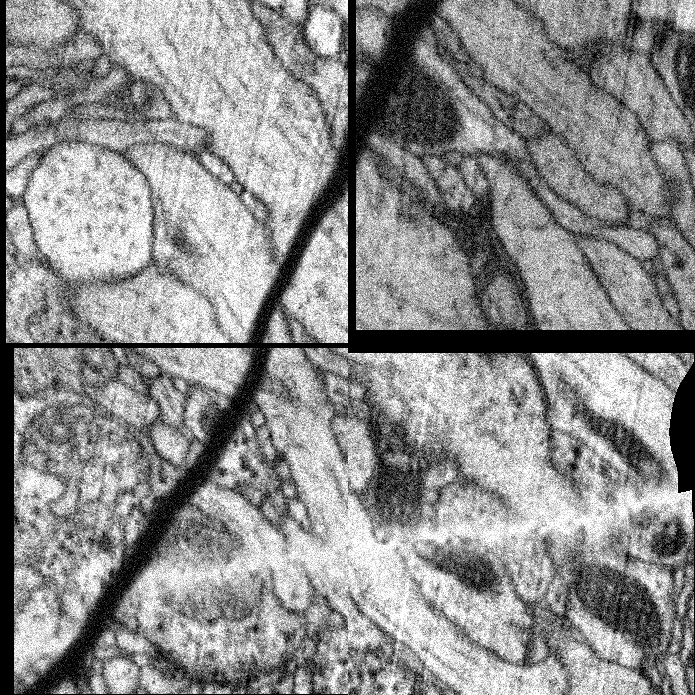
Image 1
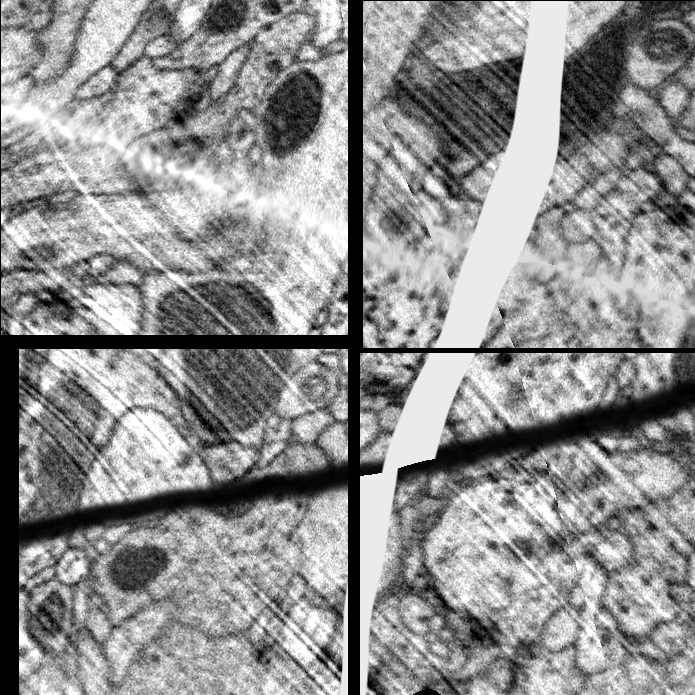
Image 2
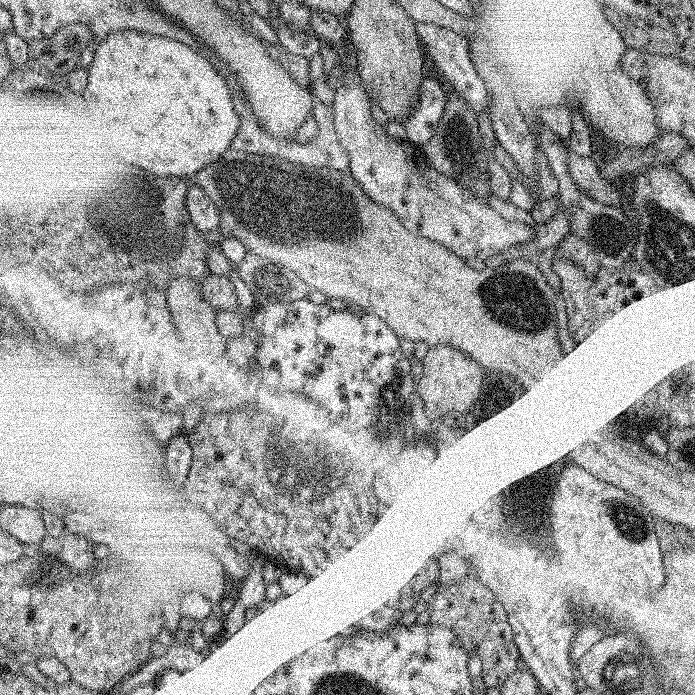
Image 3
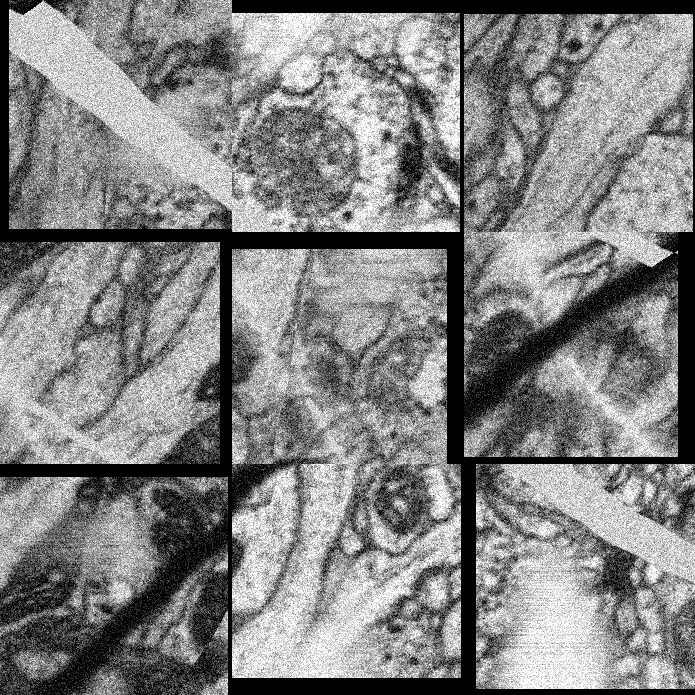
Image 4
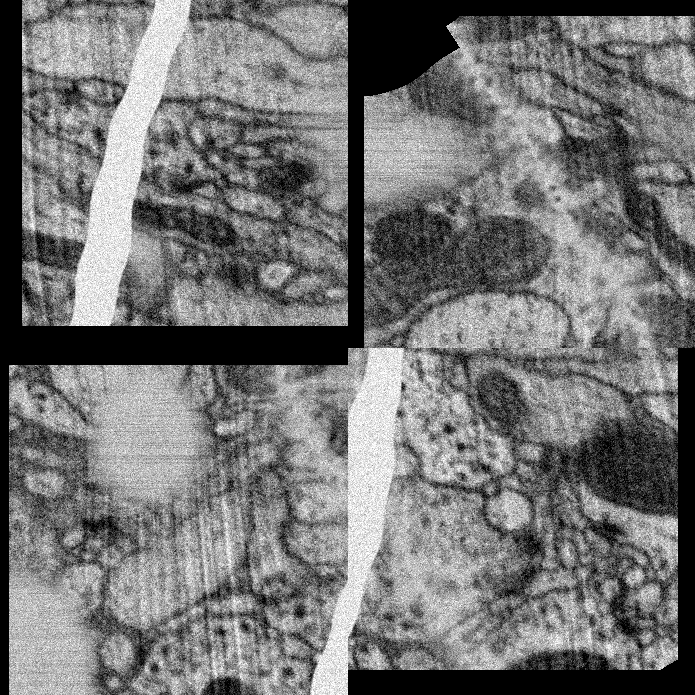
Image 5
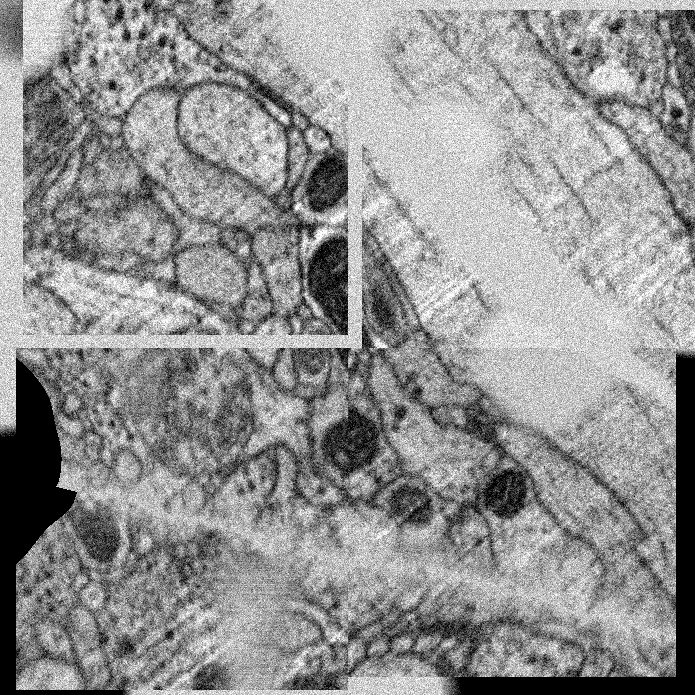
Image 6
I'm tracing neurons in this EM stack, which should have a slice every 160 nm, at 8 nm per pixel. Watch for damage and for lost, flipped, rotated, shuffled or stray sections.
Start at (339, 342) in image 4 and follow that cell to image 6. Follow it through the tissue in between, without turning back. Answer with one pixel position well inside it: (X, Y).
(210, 272)

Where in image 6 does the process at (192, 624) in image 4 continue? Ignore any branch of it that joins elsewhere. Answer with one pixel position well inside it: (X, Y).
(529, 542)

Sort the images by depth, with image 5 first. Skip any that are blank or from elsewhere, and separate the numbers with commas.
5, 2, 3, 4, 1, 6

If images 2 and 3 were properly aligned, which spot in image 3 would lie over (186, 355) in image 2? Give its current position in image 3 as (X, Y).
(304, 167)

